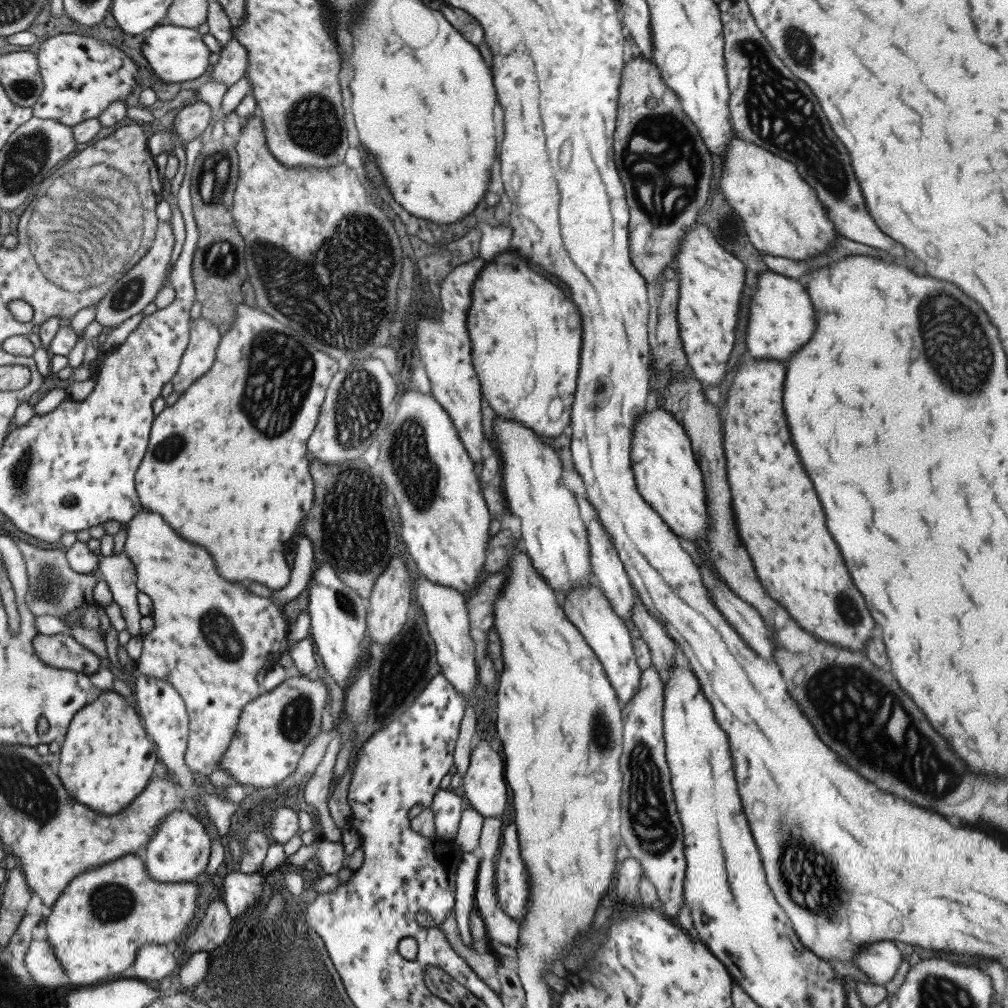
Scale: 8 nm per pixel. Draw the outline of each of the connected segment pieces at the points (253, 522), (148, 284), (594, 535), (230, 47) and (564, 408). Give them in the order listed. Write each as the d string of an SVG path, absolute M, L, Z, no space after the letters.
M236 305L234 308L235 320L232 321L232 325L227 333L225 333L220 339L215 361L213 365L210 367L208 372L205 372L204 375L201 376L200 379L195 380L182 394L180 394L179 399L172 406L166 407L160 414L155 416L154 422L151 426L151 431L149 434L149 443L146 455L141 460L140 466L138 467L137 473L135 474L135 489L137 490L137 495L139 496L139 501L141 502L142 507L146 507L149 511L160 514L184 540L188 540L191 543L196 543L197 545L204 546L208 552L210 552L210 556L214 556L214 562L216 562L216 568L218 568L218 574L225 578L228 581L252 581L255 583L264 584L272 591L284 588L290 580L291 577L291 569L288 567L286 563L286 558L284 555L288 552L289 547L291 545L291 540L293 538L294 531L299 527L301 521L305 518L314 502L314 481L309 471L309 450L307 446L307 440L309 436L312 434L312 428L316 426L316 418L318 418L318 414L320 414L320 406L324 404L324 396L326 396L326 390L328 390L328 384L330 384L330 380L332 380L332 376L334 376L334 372L338 370L338 362L334 360L334 358L330 358L328 354L324 354L324 352L318 352L316 348L310 348L310 344L306 344L302 338L298 338L298 334L296 334L296 340L292 340L292 330L288 328L288 326L284 326L278 322L273 316L264 313L262 310L256 308L254 310L253 306L246 305Z
M160 221L156 229L156 238L148 253L134 265L119 281L108 289L108 292L96 305L96 322L100 325L116 328L136 314L145 311L146 306L156 298L158 291L163 287L172 262L172 251L175 236L170 221Z
M598 518L590 521L587 534L595 583L612 605L613 611L624 620L630 620L635 590L623 562Z
M233 38L226 46L221 48L219 61L213 66L208 80L223 82L230 87L238 82L247 71L246 49Z
M507 249L506 251L500 252L492 260L486 261L483 269L476 277L473 290L471 291L470 309L468 310L467 316L467 329L471 340L472 364L480 381L481 393L486 397L486 400L488 400L496 415L518 421L524 426L531 428L540 436L556 437L562 434L566 426L571 424L571 410L577 387L582 346L582 318L574 301L562 293L558 289L558 285L554 285L550 280L536 274L534 270L528 268L528 261L530 260L525 259L520 252Z

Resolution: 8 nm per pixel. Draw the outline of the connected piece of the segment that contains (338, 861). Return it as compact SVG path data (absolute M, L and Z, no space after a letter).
M322 837L311 845L303 844L298 850L298 856L318 860L319 872L322 874L338 873L345 866L347 858L342 841L330 842Z

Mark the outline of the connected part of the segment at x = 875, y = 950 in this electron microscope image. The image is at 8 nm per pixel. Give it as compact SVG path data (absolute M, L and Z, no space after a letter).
M877 940L861 948L855 956L855 964L873 982L888 984L902 962L901 951L891 940Z

